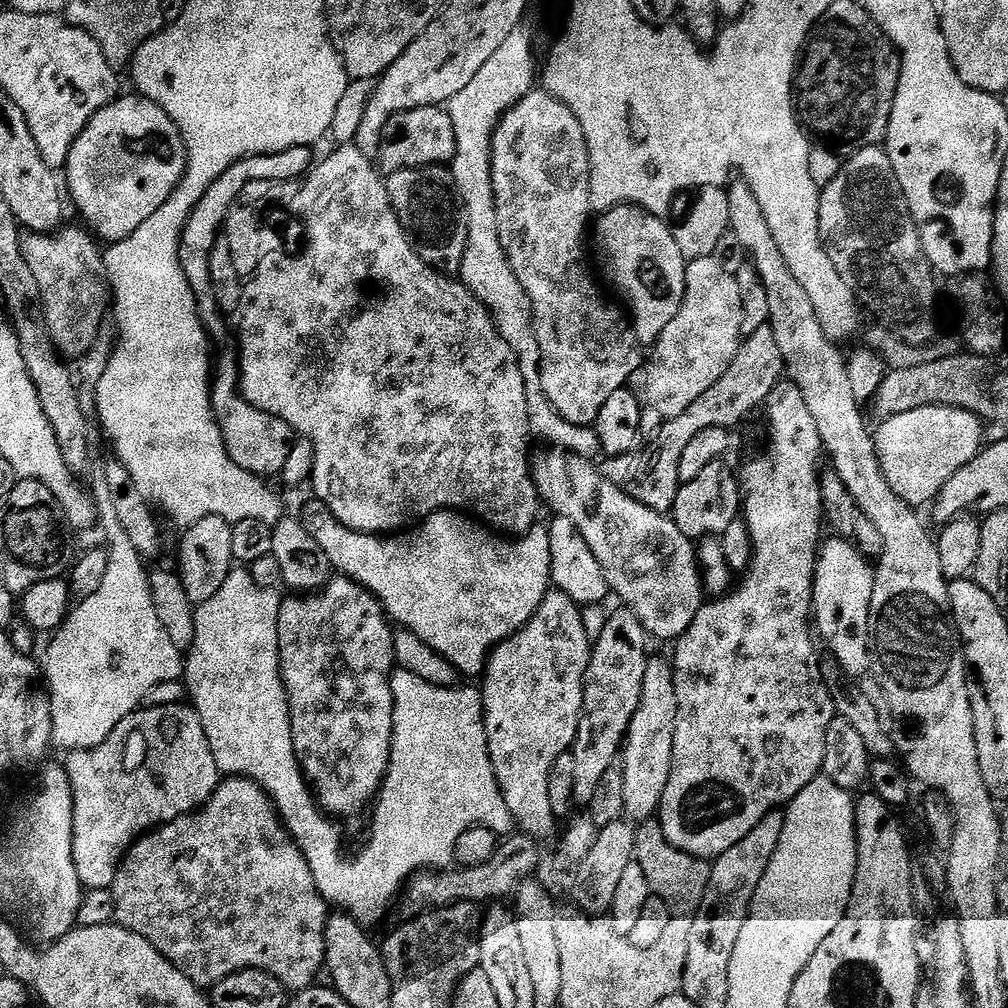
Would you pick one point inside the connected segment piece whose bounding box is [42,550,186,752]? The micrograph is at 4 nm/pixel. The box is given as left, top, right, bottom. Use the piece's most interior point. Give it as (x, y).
(112, 650)

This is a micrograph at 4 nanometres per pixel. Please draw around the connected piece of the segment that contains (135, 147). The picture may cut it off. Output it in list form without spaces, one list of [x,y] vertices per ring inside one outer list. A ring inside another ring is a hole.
[[[139,94],[131,95],[121,95],[102,110],[98,110],[94,118],[90,118],[82,134],[78,134],[66,165],[67,195],[70,200],[72,195],[77,210],[84,215],[83,223],[101,241],[108,240],[109,245],[130,238],[130,234],[134,234],[134,230],[138,230],[138,226],[142,226],[142,222],[146,222],[150,214],[154,214],[165,204],[170,194],[174,194],[179,186],[188,165],[188,147],[184,145],[182,134],[170,114],[166,114],[166,110],[162,110],[162,106],[158,106],[153,100]]]

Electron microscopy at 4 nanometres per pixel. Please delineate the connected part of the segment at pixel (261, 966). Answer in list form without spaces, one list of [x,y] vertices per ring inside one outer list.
[[[243,776],[221,779],[219,786],[203,808],[171,820],[169,824],[153,828],[151,832],[141,836],[125,854],[124,861],[120,863],[111,892],[116,906],[115,923],[146,938],[150,946],[157,948],[179,972],[186,974],[186,978],[190,978],[193,984],[201,990],[211,989],[212,985],[222,982],[222,978],[230,974],[253,968],[278,978],[278,982],[282,982],[284,987],[293,993],[303,992],[304,989],[313,987],[317,983],[316,975],[325,967],[326,926],[330,915],[330,905],[318,890],[314,882],[314,874],[310,872],[310,866],[302,850],[288,835],[288,830],[284,827],[284,822],[275,804],[272,803],[272,799],[259,784]]]

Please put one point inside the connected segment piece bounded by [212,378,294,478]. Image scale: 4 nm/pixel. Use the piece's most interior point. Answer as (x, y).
(259, 442)

